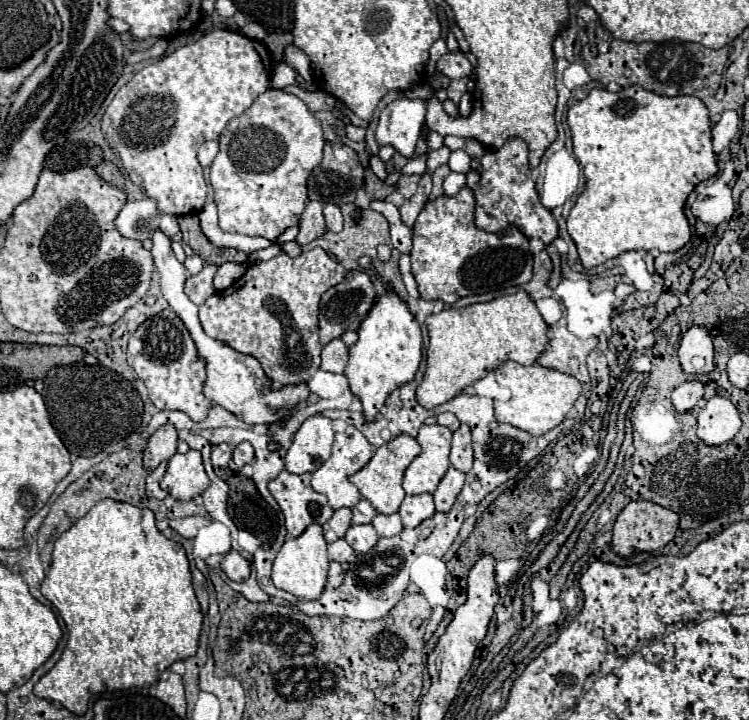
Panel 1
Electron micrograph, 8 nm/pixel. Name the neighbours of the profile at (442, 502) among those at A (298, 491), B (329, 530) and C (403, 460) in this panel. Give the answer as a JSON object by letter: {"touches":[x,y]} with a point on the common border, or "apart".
{"A":"apart","B":"apart","C":"apart"}

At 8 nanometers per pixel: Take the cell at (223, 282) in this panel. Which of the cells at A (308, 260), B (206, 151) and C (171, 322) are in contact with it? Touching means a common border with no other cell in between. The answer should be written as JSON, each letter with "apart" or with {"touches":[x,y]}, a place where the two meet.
{"A":{"touches":[234,281]},"B":"apart","C":"apart"}

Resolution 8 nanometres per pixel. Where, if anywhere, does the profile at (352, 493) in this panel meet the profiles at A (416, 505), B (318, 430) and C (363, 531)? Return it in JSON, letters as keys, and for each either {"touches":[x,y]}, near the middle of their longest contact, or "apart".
{"A":"apart","B":{"touches":[328,457]},"C":"apart"}

